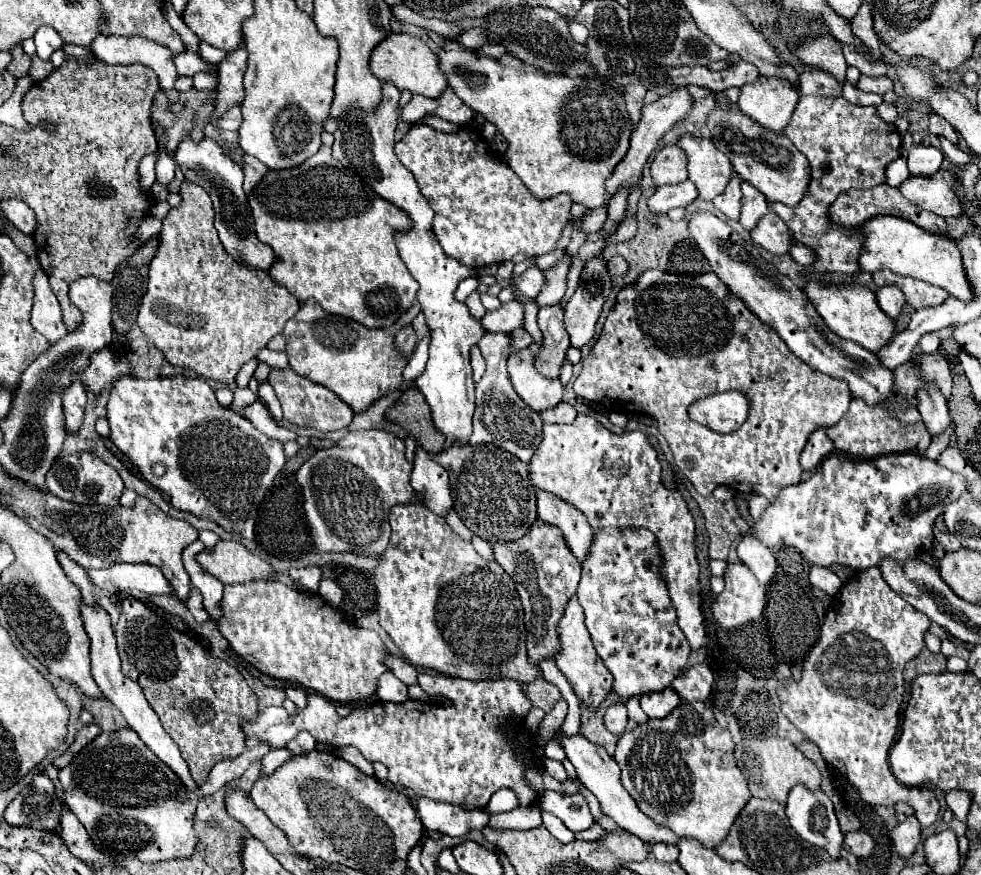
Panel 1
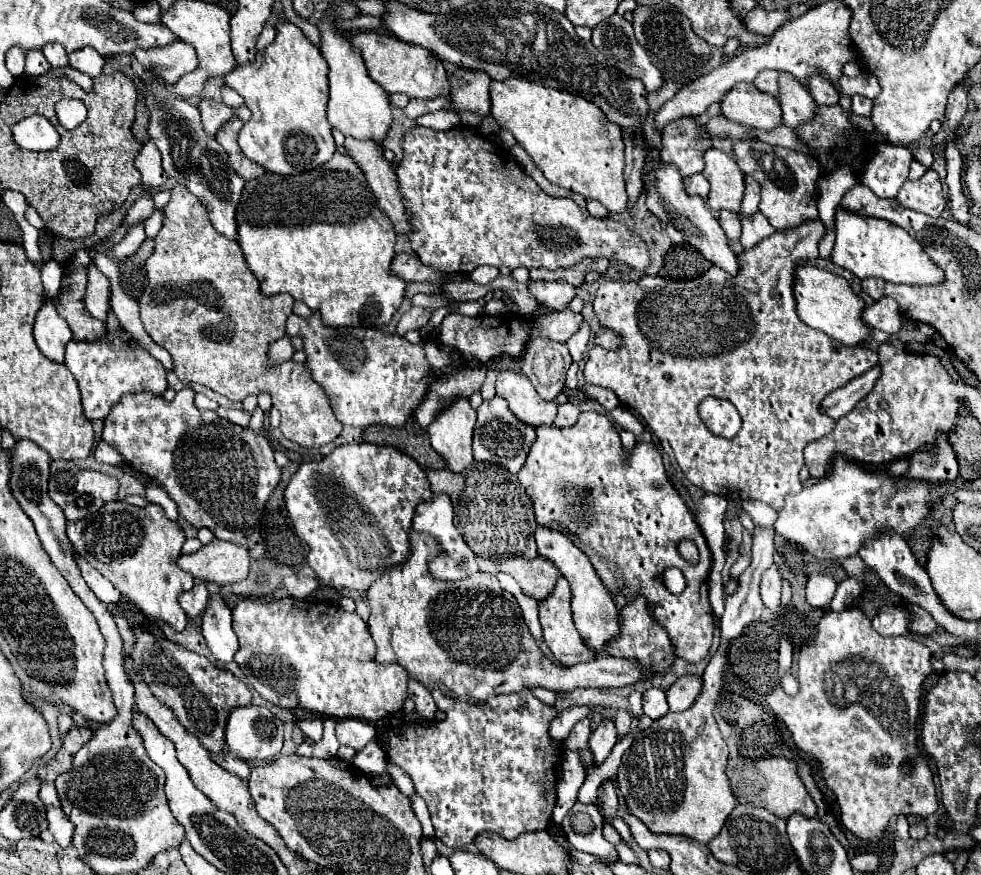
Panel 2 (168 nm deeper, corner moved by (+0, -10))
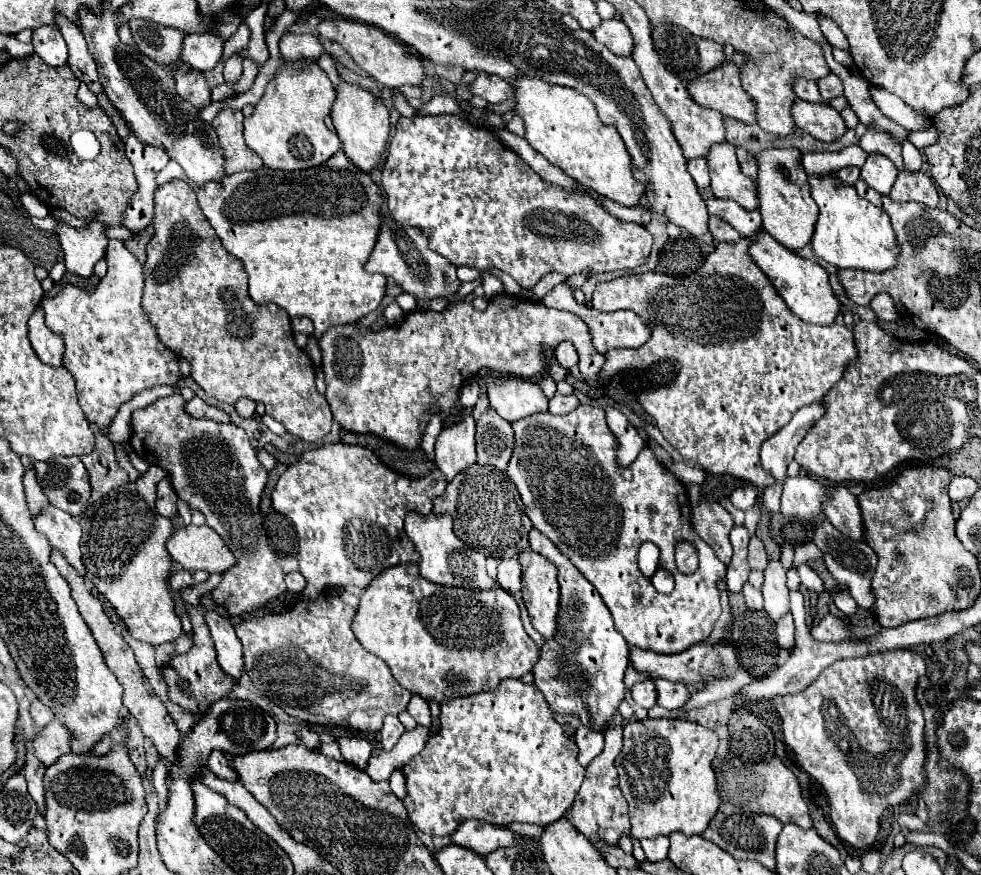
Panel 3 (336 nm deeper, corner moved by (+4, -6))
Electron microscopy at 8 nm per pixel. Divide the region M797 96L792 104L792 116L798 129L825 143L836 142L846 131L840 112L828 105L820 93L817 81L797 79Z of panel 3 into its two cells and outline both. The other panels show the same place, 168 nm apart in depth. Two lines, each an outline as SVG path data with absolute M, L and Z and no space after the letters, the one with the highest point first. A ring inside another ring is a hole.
M797 79L794 82L794 91L797 98L815 104L828 105L828 101L824 100L820 93L817 81L809 81L805 79Z
M796 98L792 104L792 116L798 129L825 143L836 142L846 131L840 112L829 105Z

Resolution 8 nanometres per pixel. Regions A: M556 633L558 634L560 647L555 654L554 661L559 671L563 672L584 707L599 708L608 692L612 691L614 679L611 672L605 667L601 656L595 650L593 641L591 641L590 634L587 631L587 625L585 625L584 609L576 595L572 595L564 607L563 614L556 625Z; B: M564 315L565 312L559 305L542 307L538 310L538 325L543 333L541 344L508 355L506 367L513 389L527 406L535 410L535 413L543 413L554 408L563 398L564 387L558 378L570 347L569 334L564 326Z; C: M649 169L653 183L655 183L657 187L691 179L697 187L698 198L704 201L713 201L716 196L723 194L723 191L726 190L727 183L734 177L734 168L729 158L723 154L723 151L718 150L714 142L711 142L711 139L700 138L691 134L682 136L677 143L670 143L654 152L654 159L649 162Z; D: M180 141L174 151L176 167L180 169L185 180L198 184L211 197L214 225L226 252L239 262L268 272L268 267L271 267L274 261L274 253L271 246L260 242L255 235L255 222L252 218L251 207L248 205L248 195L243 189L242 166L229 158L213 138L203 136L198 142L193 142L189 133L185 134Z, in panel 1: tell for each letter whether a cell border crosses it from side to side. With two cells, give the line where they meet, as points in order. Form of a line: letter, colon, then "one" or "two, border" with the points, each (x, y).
A: one
B: two, border (533, 348), (533, 366), (547, 378), (557, 379)
C: two, border (675, 143), (685, 152), (688, 178)
D: one

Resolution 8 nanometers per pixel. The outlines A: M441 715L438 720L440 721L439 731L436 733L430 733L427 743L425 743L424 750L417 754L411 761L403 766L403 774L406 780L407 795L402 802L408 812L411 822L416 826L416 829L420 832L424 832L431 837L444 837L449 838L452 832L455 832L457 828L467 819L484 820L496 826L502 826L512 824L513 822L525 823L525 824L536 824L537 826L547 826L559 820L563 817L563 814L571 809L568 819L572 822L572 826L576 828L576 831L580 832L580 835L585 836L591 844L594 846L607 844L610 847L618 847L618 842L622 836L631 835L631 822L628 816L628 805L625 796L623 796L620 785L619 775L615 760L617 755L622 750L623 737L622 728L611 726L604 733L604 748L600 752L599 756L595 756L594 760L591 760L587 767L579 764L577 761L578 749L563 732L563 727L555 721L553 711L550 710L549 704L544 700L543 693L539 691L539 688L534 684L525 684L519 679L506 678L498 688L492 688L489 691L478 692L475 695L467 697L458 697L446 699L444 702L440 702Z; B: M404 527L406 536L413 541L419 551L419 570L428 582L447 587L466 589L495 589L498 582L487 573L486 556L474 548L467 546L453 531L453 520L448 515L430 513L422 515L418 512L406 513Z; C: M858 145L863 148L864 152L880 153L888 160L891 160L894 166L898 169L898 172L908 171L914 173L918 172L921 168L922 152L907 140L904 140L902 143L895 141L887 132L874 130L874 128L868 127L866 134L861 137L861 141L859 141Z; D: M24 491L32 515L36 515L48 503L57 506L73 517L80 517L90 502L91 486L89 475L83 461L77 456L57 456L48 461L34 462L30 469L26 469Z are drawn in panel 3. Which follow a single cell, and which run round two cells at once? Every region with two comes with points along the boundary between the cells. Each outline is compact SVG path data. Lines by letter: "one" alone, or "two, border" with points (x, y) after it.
A: two, border (585, 767), (583, 779), (574, 794), (571, 808)
B: one
C: two, border (901, 143), (901, 157), (906, 170)
D: two, border (32, 466), (36, 482), (49, 502)

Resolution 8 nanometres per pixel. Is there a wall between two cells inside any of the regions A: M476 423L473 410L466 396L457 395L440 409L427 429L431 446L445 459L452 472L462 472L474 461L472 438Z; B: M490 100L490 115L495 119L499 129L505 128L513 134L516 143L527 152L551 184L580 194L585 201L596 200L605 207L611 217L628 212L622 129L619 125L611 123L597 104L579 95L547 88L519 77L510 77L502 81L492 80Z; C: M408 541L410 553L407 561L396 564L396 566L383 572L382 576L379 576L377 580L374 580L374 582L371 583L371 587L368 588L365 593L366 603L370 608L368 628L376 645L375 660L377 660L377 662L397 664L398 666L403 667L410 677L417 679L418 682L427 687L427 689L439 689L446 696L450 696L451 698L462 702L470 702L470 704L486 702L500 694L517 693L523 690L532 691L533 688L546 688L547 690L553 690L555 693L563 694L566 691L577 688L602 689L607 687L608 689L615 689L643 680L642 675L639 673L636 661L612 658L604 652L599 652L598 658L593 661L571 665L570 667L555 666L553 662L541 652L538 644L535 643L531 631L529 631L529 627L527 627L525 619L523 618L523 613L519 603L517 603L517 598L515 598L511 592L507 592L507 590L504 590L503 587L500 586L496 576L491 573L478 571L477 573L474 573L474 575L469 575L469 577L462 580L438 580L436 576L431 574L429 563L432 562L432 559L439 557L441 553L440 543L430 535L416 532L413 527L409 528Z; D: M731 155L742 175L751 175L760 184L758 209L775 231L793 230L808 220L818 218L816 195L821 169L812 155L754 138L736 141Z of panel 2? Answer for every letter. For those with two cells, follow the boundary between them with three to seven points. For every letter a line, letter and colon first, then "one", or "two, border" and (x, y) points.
A: one
B: one
C: one
D: one

